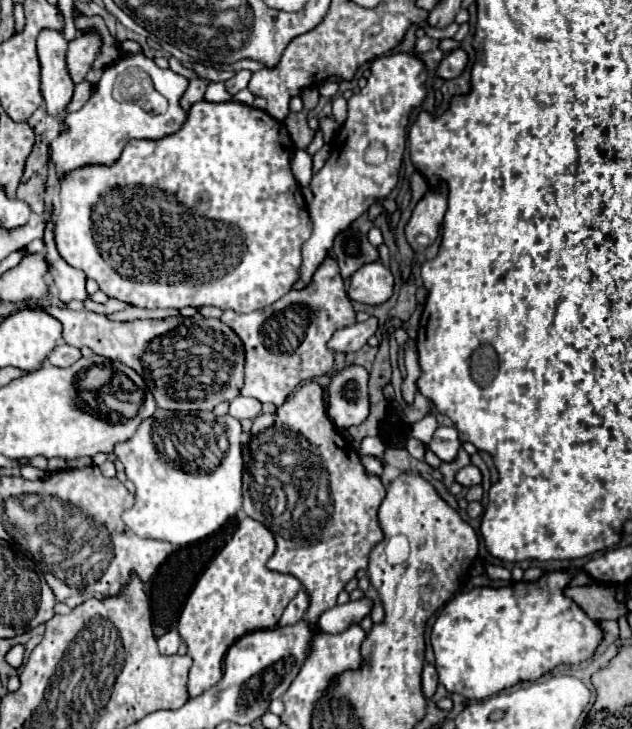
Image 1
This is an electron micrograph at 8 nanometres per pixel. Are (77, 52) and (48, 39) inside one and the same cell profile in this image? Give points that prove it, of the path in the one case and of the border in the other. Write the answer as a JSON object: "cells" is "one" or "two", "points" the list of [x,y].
{"cells":"two","points":[[69,42],[68,50],[66,53],[66,67],[68,68],[68,73],[70,74],[70,77],[72,78],[72,81],[74,82],[75,86]]}

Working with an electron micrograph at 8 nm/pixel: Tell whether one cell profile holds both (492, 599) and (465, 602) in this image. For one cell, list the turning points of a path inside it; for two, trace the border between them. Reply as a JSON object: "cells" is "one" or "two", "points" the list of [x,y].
{"cells":"one","points":[[464,607]]}

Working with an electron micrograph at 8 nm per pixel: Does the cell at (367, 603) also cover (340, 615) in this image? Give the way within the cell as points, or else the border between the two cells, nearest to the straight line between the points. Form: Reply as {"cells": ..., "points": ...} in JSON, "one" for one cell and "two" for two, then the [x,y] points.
{"cells":"one","points":[[353,611]]}

